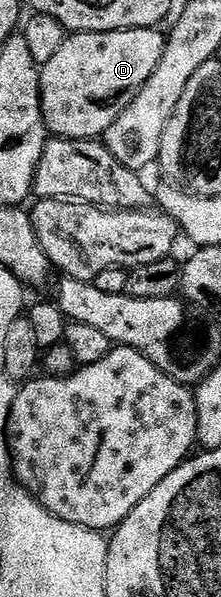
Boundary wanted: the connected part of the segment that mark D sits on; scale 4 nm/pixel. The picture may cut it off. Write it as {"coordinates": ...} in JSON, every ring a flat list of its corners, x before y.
{"coordinates":[[136,28,135,30,117,30,116,32,96,32,95,34,76,34,71,33,67,37,64,48,60,48,60,52,56,52,56,56,52,56,52,60,48,60,48,64,44,64,40,68,38,79,40,80,40,100,42,101,42,115,46,121,47,131,55,138,89,138,98,140,105,135,108,128,112,128,112,124,116,124,116,120,124,112,124,108,128,108,128,104,132,104,132,100,141,92,148,80,154,72,157,65,160,64,160,58,164,56,166,48,167,35,161,34,161,29]]}

